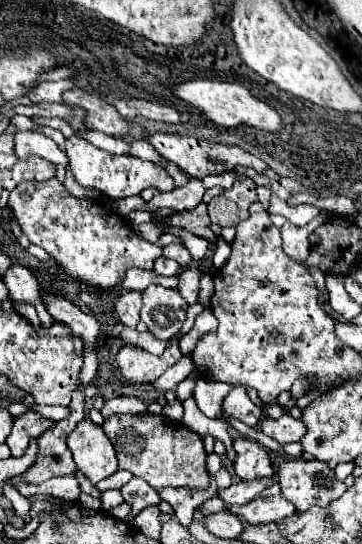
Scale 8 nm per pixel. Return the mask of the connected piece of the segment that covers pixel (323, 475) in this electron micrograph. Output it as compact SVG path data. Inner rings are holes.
M318 460L282 462L278 468L278 484L282 496L296 506L298 514L316 506L326 508L346 492L344 482L334 480L334 470Z

